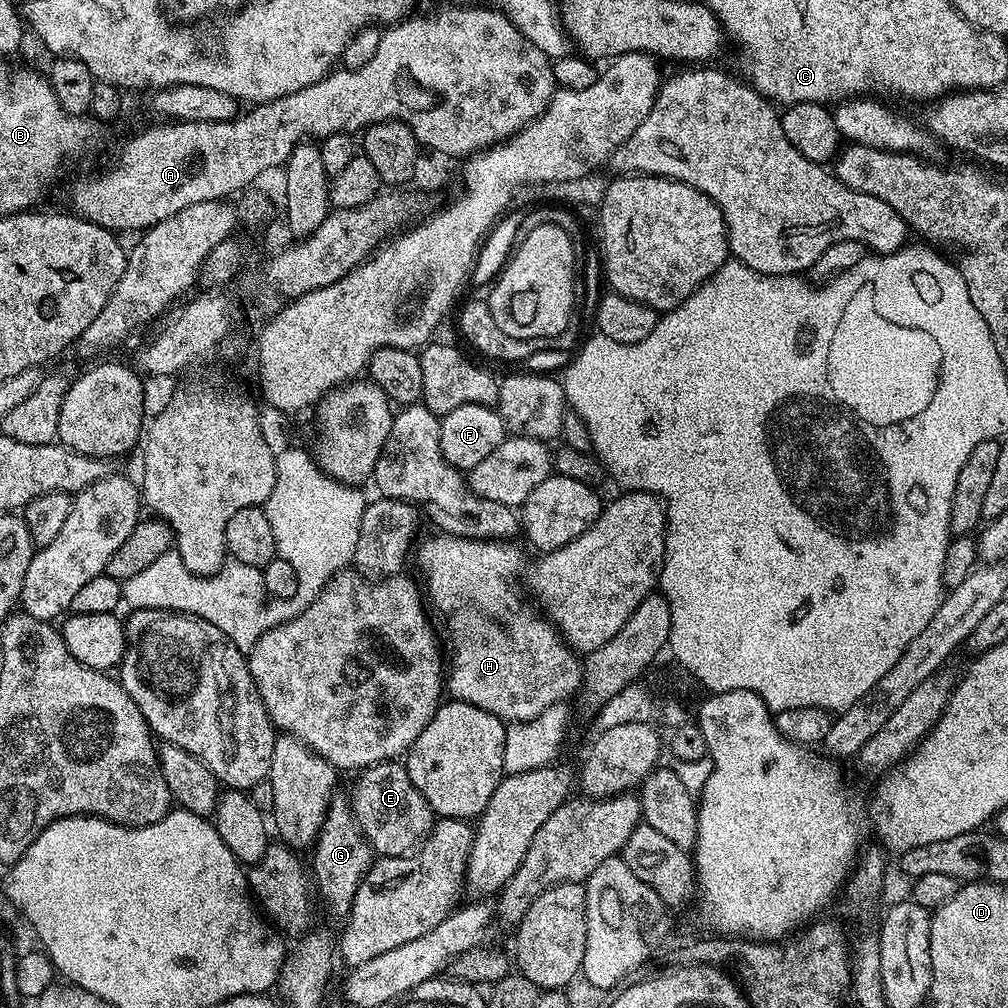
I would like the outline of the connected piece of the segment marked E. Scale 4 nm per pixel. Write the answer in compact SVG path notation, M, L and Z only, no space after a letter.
M385 762L363 769L350 791L352 813L368 839L373 853L381 856L407 856L432 831L434 813L422 794L410 782L407 767L400 762Z

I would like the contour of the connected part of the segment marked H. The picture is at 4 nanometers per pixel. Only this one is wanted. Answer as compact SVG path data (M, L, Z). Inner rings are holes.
M447 534L435 535L430 537L429 540L422 541L421 544L419 541L415 545L414 556L416 552L416 564L420 567L421 574L424 575L422 588L426 593L427 603L431 607L433 604L444 615L444 624L448 627L448 640L452 643L452 657L449 655L446 660L447 695L453 700L461 700L467 704L478 706L505 722L519 722L529 720L530 718L538 718L538 714L542 714L542 710L546 710L546 706L554 706L555 704L563 704L571 701L571 696L575 697L580 691L582 683L582 660L577 653L568 647L568 643L564 640L564 637L557 632L555 624L547 616L538 611L537 605L530 602L527 595L524 595L525 597L520 596L519 590L516 589L516 575L520 571L521 575L526 568L523 550L515 548L517 546L515 543L502 540L467 540L461 536L450 536Z

